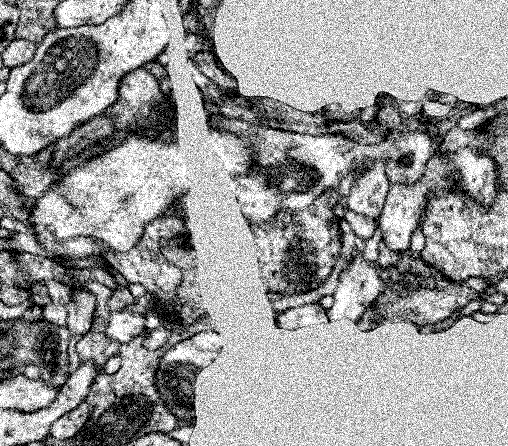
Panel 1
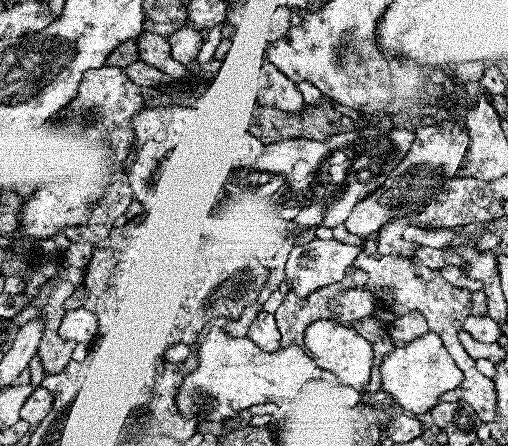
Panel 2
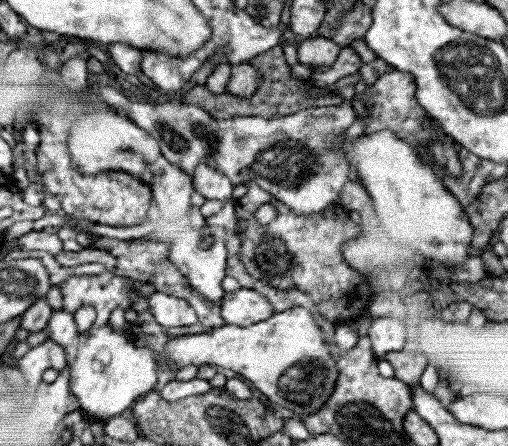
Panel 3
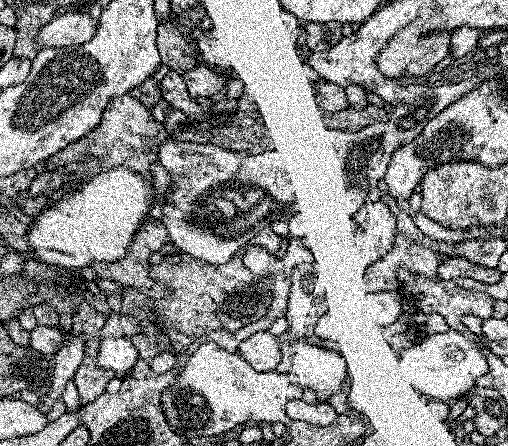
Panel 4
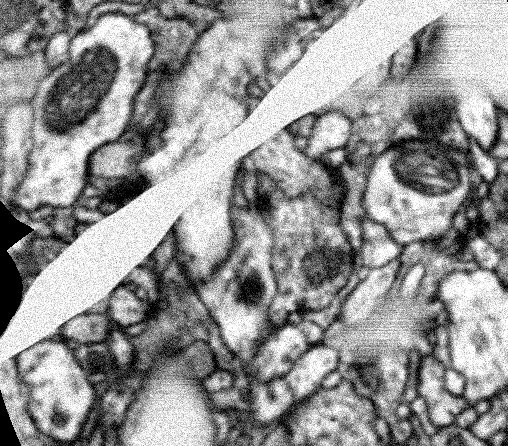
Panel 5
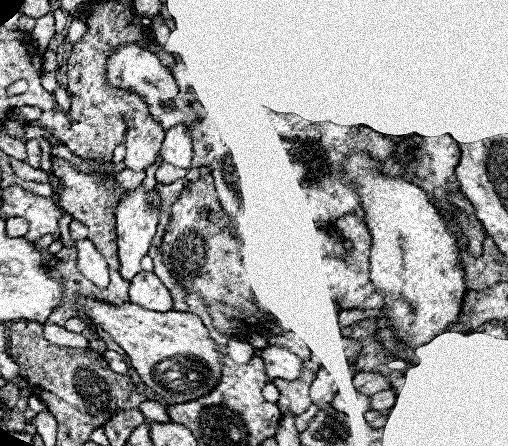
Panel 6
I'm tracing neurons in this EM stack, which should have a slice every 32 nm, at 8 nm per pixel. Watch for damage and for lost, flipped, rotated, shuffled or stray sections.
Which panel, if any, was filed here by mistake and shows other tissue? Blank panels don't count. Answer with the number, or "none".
none

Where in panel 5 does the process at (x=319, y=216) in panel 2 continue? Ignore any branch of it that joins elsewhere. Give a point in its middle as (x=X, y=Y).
(x=276, y=358)

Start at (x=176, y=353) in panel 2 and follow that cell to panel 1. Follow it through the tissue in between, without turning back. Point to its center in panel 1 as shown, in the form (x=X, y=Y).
(x=157, y=340)

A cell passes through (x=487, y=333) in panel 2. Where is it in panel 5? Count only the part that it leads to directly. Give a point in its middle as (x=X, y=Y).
(x=488, y=325)

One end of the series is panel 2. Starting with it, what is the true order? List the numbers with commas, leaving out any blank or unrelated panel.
2, 4, 3, 6, 1, 5

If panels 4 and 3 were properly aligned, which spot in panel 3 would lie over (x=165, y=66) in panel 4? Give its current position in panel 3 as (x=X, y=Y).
(x=357, y=42)

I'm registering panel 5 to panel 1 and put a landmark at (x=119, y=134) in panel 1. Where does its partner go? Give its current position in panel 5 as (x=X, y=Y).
(x=159, y=127)

